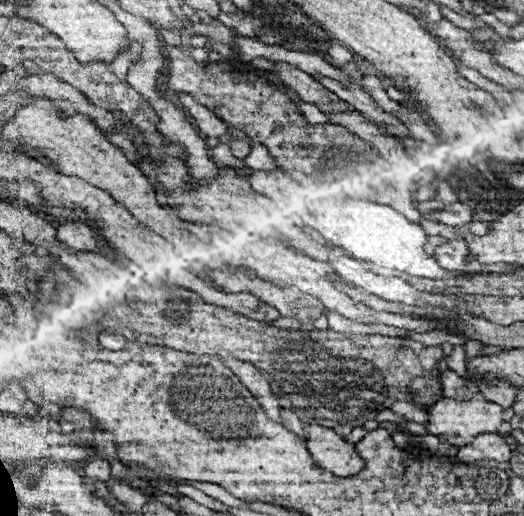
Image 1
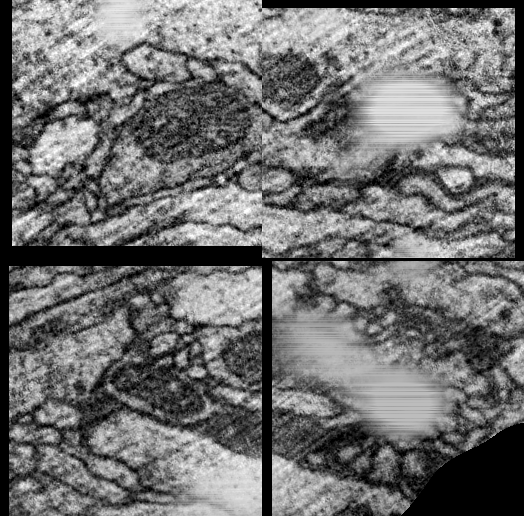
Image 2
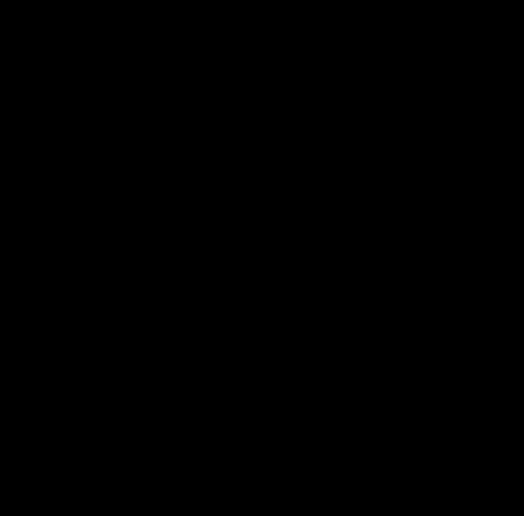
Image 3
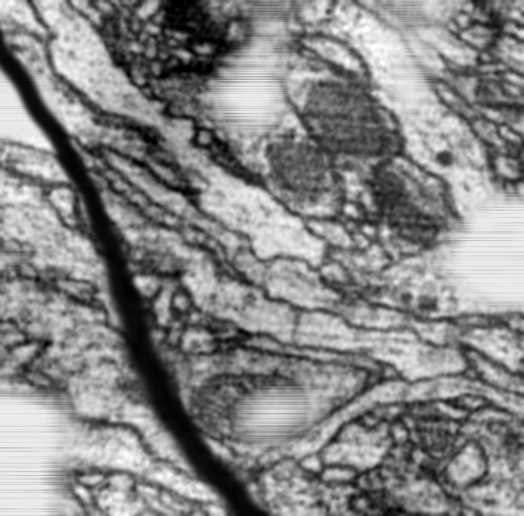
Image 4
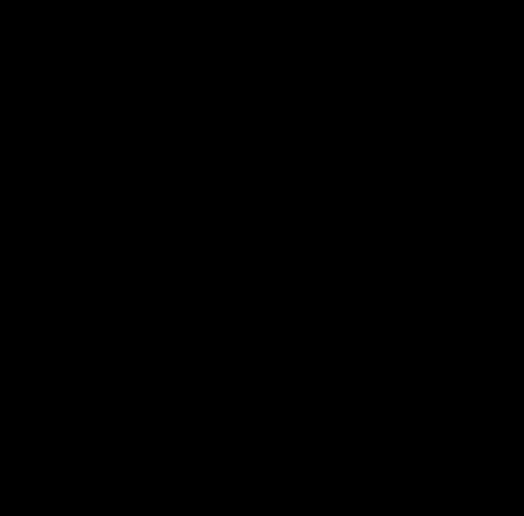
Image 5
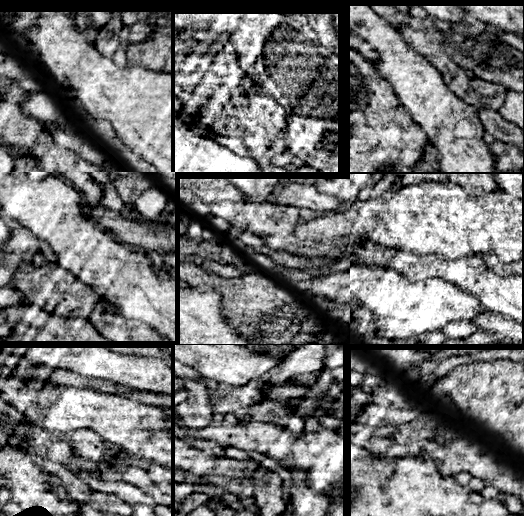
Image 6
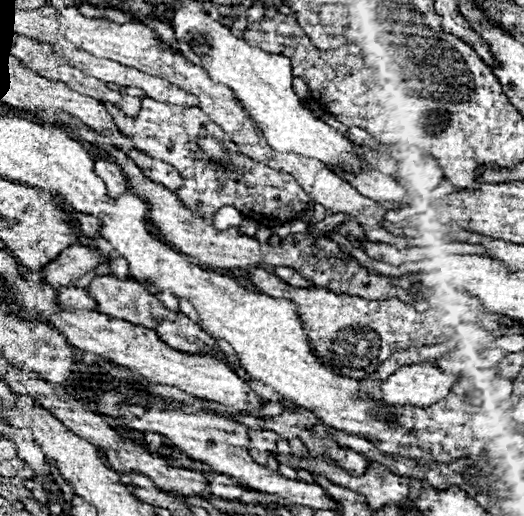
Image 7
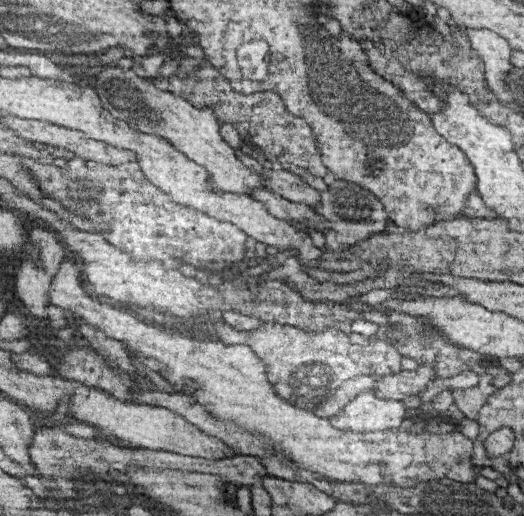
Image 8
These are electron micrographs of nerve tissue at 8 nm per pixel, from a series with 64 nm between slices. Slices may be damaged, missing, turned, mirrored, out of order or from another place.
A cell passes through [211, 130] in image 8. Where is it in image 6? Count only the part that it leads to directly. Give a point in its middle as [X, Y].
[144, 104]

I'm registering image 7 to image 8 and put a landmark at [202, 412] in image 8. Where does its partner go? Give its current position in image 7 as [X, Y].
[248, 366]

